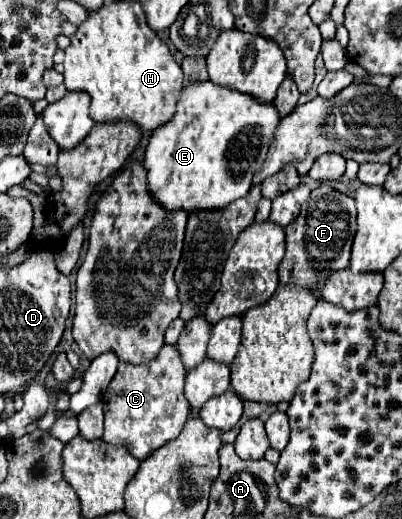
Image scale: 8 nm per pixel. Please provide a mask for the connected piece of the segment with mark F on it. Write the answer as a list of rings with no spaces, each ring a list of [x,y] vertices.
[[[322,182],[310,192],[310,198],[300,208],[300,216],[284,228],[286,254],[278,266],[282,284],[294,284],[318,294],[324,278],[336,270],[344,270],[350,260],[350,248],[356,234],[356,206],[346,194],[340,194]]]

